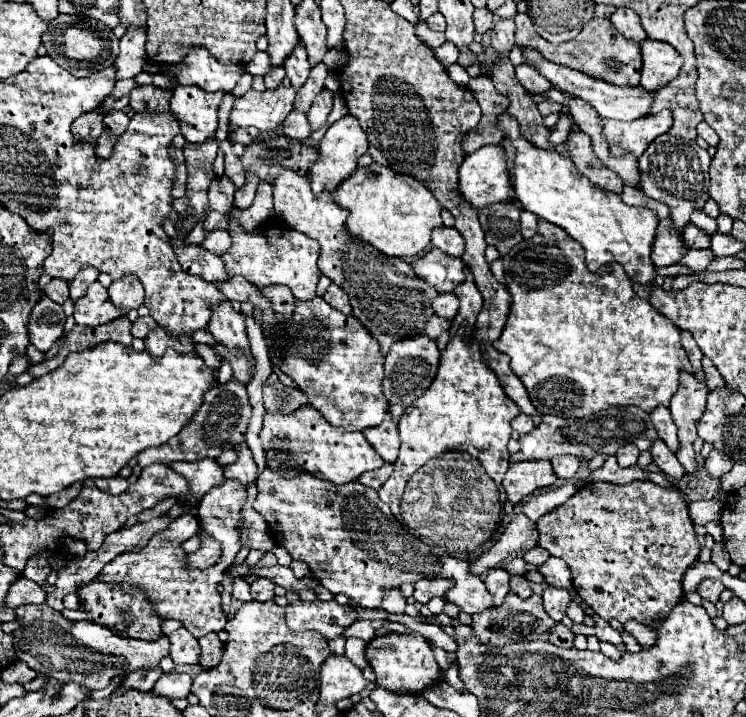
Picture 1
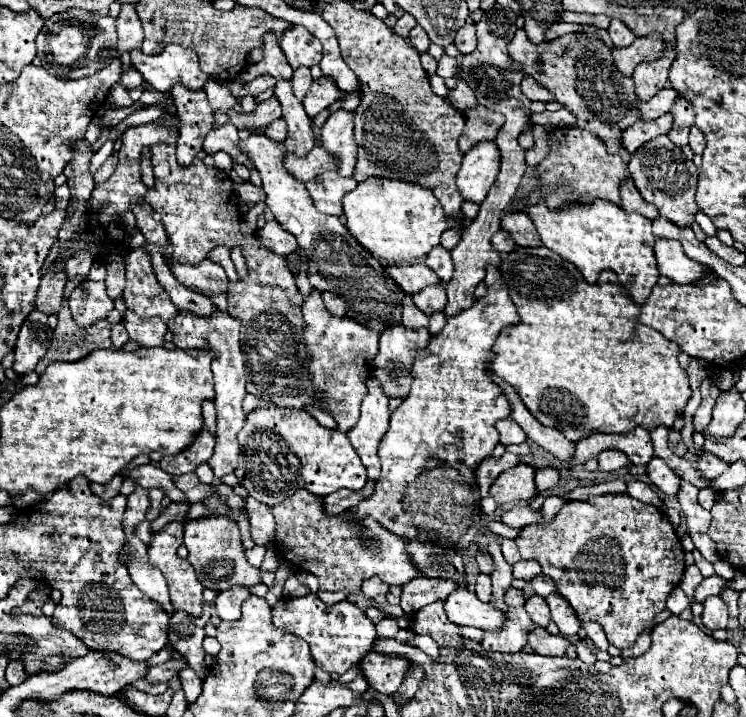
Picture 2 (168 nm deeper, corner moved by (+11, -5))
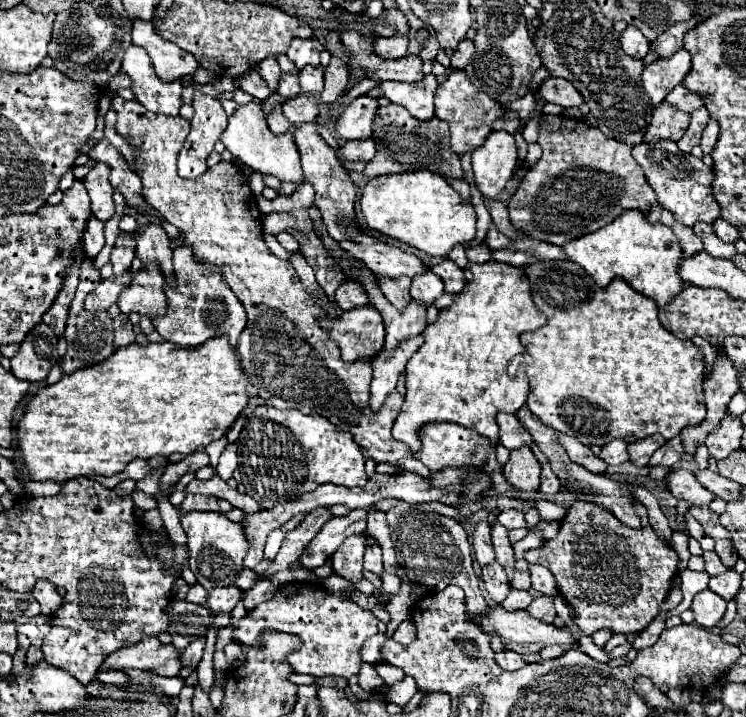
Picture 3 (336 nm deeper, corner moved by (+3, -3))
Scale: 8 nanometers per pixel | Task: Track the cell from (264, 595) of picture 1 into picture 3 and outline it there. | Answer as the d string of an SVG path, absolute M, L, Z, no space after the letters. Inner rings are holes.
M224 586L208 592L208 608L212 612L232 612L232 608L242 600L242 592L236 586Z

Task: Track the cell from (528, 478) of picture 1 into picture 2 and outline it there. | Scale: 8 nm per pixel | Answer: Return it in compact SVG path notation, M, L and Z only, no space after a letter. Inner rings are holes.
M518 464L502 472L490 486L490 496L498 504L510 504L518 500L530 500L538 494L534 482L534 468L530 464Z

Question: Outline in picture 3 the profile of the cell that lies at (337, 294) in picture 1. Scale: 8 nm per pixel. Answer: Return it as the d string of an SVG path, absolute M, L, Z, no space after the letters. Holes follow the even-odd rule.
M344 282L336 290L336 300L338 300L338 306L342 310L352 310L352 308L368 304L368 296L358 282Z

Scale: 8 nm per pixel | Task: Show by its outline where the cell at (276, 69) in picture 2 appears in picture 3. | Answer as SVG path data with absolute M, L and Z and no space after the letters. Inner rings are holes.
M282 74L276 92L278 92L284 100L286 100L286 98L292 98L292 96L298 96L298 94L302 92L302 90L300 90L300 84L298 84L298 76L294 76L294 74Z

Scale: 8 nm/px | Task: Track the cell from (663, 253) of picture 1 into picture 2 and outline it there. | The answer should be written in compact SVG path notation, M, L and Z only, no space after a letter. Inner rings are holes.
M658 238L654 244L654 256L658 262L658 272L662 276L668 276L672 282L692 284L706 276L702 264L690 260L678 240Z

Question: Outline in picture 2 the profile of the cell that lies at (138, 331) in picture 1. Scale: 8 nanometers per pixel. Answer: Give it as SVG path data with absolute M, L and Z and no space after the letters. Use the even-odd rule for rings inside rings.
M124 322L114 324L114 326L112 326L112 344L114 344L114 348L122 348L128 340L130 340L130 338L128 338L128 332L126 332L126 328L124 328Z

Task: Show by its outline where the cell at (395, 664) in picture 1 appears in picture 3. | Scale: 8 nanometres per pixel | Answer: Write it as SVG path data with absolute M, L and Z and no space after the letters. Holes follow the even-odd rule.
M380 662L374 668L376 668L376 672L380 674L380 678L384 680L386 686L392 686L392 684L396 684L396 682L400 682L404 678L404 672L402 670L396 670L394 666L388 666L386 662Z

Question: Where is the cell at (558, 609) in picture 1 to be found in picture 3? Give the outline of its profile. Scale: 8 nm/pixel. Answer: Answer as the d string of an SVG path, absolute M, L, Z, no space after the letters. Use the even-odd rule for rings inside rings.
M548 596L534 598L534 602L526 610L528 610L530 616L534 616L538 620L544 620L544 622L554 622L554 618L556 618L554 598L548 598Z

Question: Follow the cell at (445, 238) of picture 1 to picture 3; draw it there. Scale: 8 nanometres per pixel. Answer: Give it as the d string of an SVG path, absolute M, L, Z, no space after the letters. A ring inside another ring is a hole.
M444 258L440 264L432 266L432 272L438 278L442 278L444 292L448 292L448 294L458 294L464 288L464 284L466 284L464 272L452 260L448 260L448 258Z

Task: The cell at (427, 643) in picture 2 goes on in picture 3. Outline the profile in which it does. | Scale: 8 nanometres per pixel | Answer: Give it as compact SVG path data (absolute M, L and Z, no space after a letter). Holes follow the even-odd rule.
M408 618L408 620L404 620L398 628L396 628L396 632L394 632L394 636L392 636L396 642L400 642L400 644L410 644L410 642L414 642L416 640L416 626L414 626L414 622Z

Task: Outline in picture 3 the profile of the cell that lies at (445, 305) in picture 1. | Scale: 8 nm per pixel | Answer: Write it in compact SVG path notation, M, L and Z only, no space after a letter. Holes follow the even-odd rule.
M430 270L416 274L416 278L412 278L410 296L418 302L424 302L426 306L430 306L442 292L444 292L444 282L440 282L440 278L436 278L436 274L432 274Z

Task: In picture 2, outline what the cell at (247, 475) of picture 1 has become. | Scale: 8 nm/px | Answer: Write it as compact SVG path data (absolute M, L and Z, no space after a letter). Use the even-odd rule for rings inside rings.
M180 312L172 324L168 324L168 330L174 334L174 344L182 350L208 350L214 352L216 358L212 362L214 372L214 404L216 404L216 418L218 418L218 430L216 430L216 448L214 456L208 460L214 476L220 480L226 474L232 474L238 466L240 458L240 444L238 444L238 432L244 424L246 414L242 412L242 400L246 394L246 372L244 372L244 352L240 346L240 322L232 318L230 314L212 316L212 320L200 320L200 316L192 316L192 312Z

